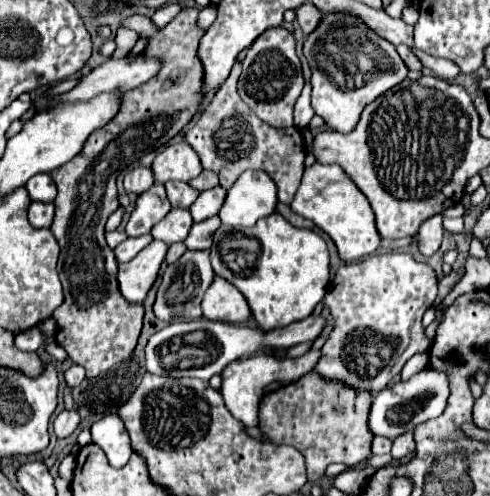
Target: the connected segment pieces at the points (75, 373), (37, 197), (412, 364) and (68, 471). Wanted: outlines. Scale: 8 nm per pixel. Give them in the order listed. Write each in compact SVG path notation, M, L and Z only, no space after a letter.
M73 364L69 370L63 372L63 376L65 376L67 386L79 386L79 384L85 380L85 368Z
M49 174L33 176L25 184L25 190L27 190L27 194L33 202L53 202L55 194L57 194L57 188L53 186L53 180L51 180Z
M415 354L405 366L403 366L403 372L401 372L401 380L403 382L407 382L413 374L417 374L423 366L425 366L425 362L429 360L429 356L427 354Z
M65 456L63 460L61 460L61 464L59 464L59 474L65 478L65 480L69 480L71 476L73 476L73 470L75 470L75 456Z

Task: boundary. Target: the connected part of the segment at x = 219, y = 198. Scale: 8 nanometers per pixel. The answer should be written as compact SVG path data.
M215 186L211 190L205 190L199 194L199 198L195 200L195 204L189 208L191 210L191 216L195 222L201 222L205 218L211 218L215 216L223 202L225 202L225 196L227 196L227 190L221 188L221 186Z

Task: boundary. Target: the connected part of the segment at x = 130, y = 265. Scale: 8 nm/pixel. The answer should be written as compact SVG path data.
M153 240L145 250L141 250L131 262L119 264L119 290L123 298L131 304L141 304L157 280L161 262L167 254L167 244Z

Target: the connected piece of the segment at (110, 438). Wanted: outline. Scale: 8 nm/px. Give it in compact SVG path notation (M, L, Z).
M115 414L97 420L91 426L91 434L93 434L93 442L103 448L103 452L107 454L109 462L115 468L125 466L133 448L129 446L129 434L125 434L123 422Z

